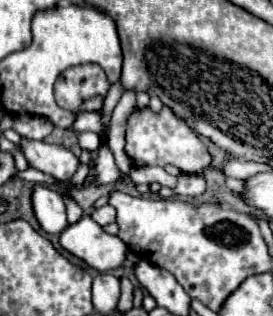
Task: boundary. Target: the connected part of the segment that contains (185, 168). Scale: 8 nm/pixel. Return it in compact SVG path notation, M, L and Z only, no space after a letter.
M164 107L158 115L150 109L138 113L134 111L128 121L126 131L126 153L132 157L136 167L142 165L176 165L182 173L196 173L200 175L204 167L210 165L210 153L206 151L204 143L198 139L198 135L182 121Z

